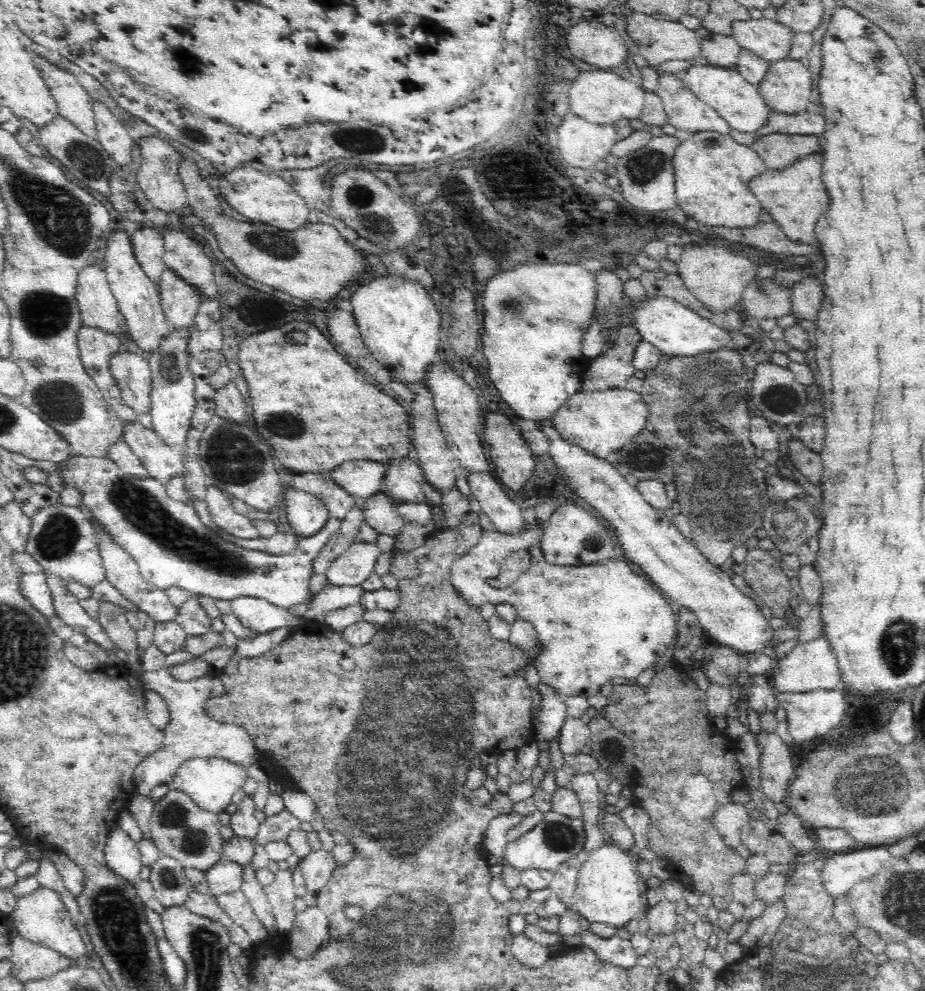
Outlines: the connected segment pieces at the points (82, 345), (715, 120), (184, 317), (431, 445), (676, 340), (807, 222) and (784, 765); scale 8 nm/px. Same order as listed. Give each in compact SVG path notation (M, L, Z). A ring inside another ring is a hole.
M83 325L78 333L78 346L86 372L95 380L103 398L124 424L140 424L136 412L122 399L122 393L111 371L110 359L120 353L120 341L106 331Z
M659 76L657 93L663 100L668 122L677 130L690 132L714 131L729 135L731 126L710 105L682 85L676 77Z
M165 266L159 280L159 295L166 319L170 324L190 326L205 296L171 268Z
M422 381L416 385L415 398L411 402L410 408L412 408L412 449L416 461L420 463L422 471L424 471L424 479L428 483L433 484L440 492L448 492L448 489L452 488L456 484L456 470L462 470L458 460L453 458L452 451L447 447L445 442L446 438L442 433L442 427L438 420L438 412L434 407L434 394L429 389L429 386Z
M648 296L644 302L634 304L631 312L633 312L633 322L643 338L659 348L663 354L669 354L672 357L696 356L702 352L731 346L732 341L728 330L702 318L697 312L674 299Z
M815 152L786 167L786 170L766 170L762 172L762 176L756 176L750 182L750 190L756 194L762 208L770 212L782 232L794 242L808 242L814 245L814 226L818 222L816 218L820 218L820 214L824 214L830 206L830 198L826 186L820 180L820 174L822 154Z
M763 730L756 736L756 744L760 751L760 789L775 803L784 802L794 778L794 748L786 745L778 734Z

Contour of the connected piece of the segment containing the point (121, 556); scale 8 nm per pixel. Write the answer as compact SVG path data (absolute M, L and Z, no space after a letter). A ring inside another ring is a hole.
M91 512L90 518L88 519L92 521L92 527L94 527L95 536L98 540L100 557L102 557L105 570L105 578L108 579L108 582L113 584L126 598L128 598L128 600L136 604L139 610L144 611L156 622L175 620L179 608L176 608L176 606L170 602L168 596L162 589L144 580L144 577L139 571L139 564L136 562L136 559L114 541L114 537L110 535L110 531L103 528L103 526L91 516Z

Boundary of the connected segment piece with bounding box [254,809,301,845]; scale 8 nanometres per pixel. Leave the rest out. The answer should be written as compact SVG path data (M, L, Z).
M284 809L274 816L265 817L259 824L255 842L265 845L267 842L286 841L293 830L301 828L301 820Z

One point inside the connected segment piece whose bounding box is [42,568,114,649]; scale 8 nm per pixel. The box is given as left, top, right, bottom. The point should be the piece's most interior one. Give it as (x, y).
(68, 608)

